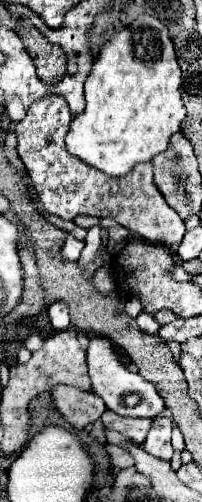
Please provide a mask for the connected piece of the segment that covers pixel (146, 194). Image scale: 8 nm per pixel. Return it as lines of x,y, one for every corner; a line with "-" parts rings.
46,95
34,101
26,117
16,125
18,135
18,155
26,165
28,177
32,181
32,189
36,195
36,205
50,213
58,215
66,221
74,221
78,215
94,215
94,217
110,217
118,225
130,229
146,241
160,241
166,247
178,245
186,233
184,221
180,215
168,207
162,193
156,189
152,181
152,163
140,163
124,177
110,177
78,157
70,155
64,147
64,135
68,131
68,123
72,113
62,95

